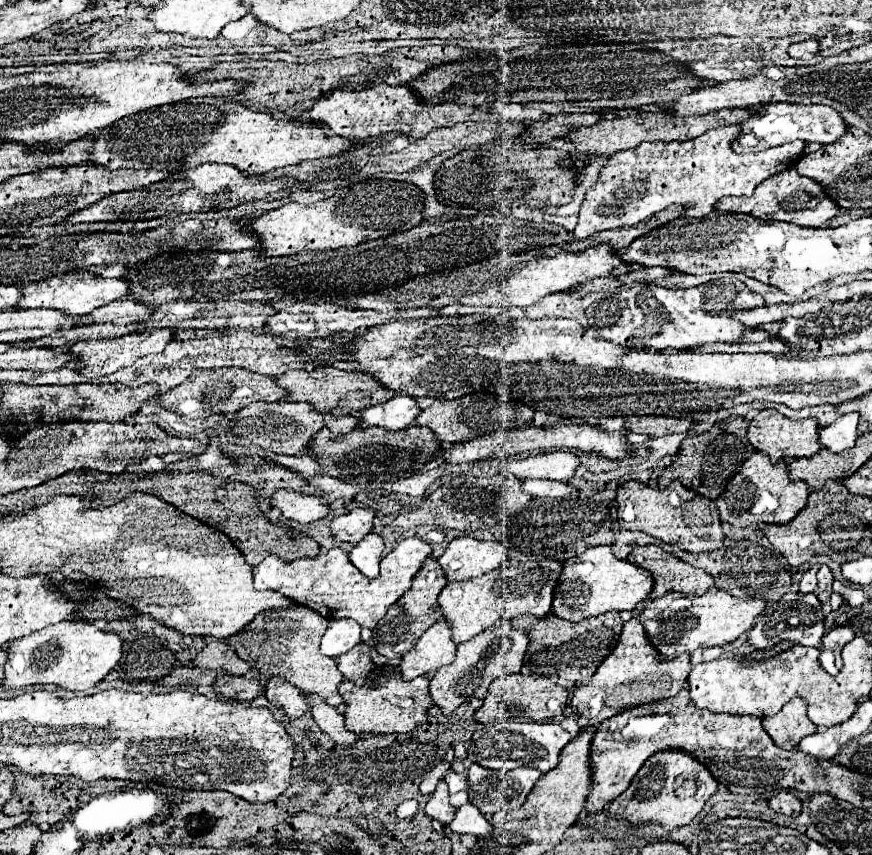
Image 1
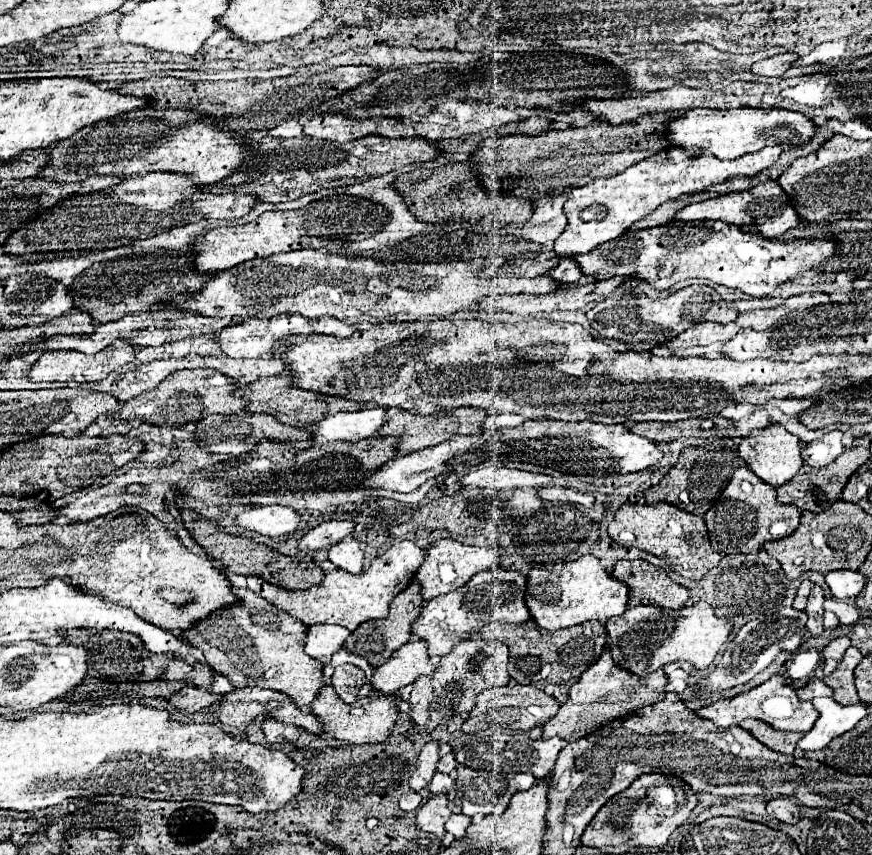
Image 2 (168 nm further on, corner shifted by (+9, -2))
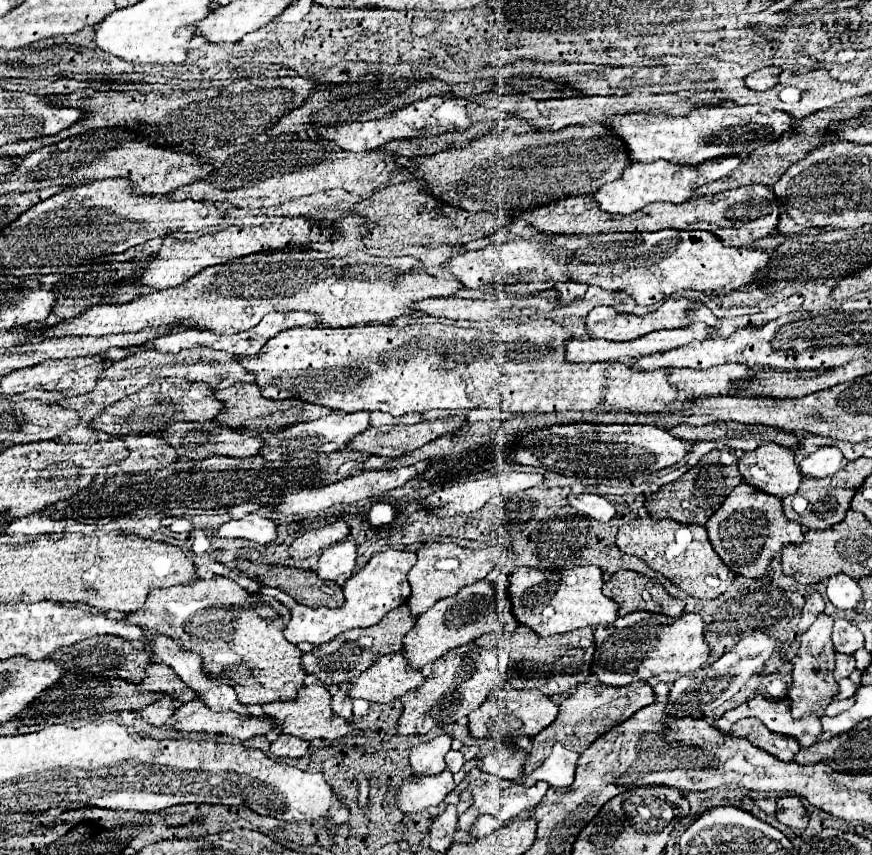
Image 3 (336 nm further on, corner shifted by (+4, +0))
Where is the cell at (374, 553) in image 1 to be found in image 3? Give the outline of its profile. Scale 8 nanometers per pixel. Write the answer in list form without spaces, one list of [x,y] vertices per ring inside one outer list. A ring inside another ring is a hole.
[[[342,541],[324,549],[316,565],[316,573],[320,575],[320,579],[336,581],[338,575],[352,575],[358,559],[356,549],[358,545],[352,541]]]

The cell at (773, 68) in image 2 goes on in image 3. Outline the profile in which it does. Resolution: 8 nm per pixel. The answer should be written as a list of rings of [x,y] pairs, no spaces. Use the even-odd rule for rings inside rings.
[[[778,65],[762,67],[762,69],[758,69],[746,77],[746,87],[754,89],[754,91],[766,91],[766,89],[778,85],[778,79],[780,79],[780,67]]]

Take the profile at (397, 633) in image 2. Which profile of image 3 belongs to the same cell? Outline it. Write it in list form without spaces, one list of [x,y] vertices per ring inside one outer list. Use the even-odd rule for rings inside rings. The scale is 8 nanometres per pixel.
[[[400,605],[396,607],[396,611],[390,611],[388,615],[384,615],[384,619],[368,629],[352,629],[346,631],[344,635],[338,635],[336,639],[332,639],[330,643],[314,649],[312,653],[304,653],[302,655],[302,663],[304,669],[310,671],[310,675],[316,675],[322,683],[332,685],[332,683],[344,683],[344,681],[352,681],[356,677],[360,677],[366,669],[370,669],[378,657],[400,651],[402,649],[402,639],[404,635],[414,627],[416,619],[410,613],[408,605]]]

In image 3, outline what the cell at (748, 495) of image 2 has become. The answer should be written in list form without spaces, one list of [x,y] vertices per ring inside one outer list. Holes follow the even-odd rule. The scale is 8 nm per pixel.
[[[742,481],[732,493],[726,497],[722,507],[708,519],[706,523],[710,543],[714,551],[722,557],[722,561],[734,571],[744,577],[760,579],[774,555],[780,553],[786,545],[796,545],[804,541],[802,525],[790,521],[782,511],[782,501],[776,495],[764,493],[750,483]]]

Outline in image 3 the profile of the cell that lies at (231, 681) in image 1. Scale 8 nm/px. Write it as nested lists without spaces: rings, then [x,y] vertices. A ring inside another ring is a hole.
[[[164,695],[160,701],[144,707],[140,713],[142,713],[144,721],[160,727],[160,725],[166,725],[166,721],[174,717],[176,707],[178,707],[178,701],[172,699],[172,695]]]

